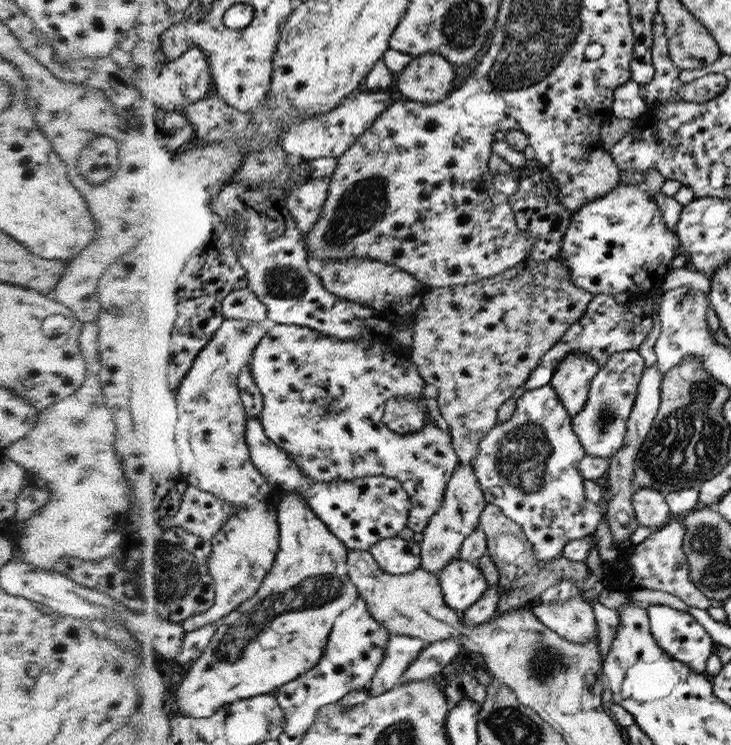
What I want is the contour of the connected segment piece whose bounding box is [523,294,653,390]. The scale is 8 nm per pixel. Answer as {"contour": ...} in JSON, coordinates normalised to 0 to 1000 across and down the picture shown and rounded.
{"contour":[[[818,395],[808,403],[799,426],[777,440],[774,448],[759,462],[741,482],[737,491],[726,499],[725,507],[715,515],[718,523],[731,523],[752,515],[759,497],[767,483],[782,474],[793,474],[810,479],[822,493],[841,472],[858,470],[871,471],[878,458],[892,440],[893,430],[881,421],[867,421],[855,408],[844,408],[840,395]]]}

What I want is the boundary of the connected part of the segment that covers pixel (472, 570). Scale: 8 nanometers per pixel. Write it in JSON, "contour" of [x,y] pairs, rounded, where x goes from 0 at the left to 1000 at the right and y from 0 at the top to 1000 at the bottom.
{"contour":[[[618,752],[606,768],[599,768],[602,789],[611,811],[625,821],[642,819],[668,793],[668,780],[651,756]]]}

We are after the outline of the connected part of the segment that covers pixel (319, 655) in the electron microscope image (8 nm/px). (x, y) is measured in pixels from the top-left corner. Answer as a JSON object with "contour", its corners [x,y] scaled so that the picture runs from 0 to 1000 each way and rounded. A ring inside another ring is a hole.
{"contour":[[[405,659],[391,664],[382,681],[383,742],[376,761],[358,784],[353,800],[338,805],[323,821],[300,838],[298,848],[287,868],[271,887],[252,897],[245,913],[242,940],[245,956],[254,961],[282,965],[304,949],[369,932],[378,923],[410,910],[438,891],[446,879],[460,834],[494,801],[491,787],[477,772],[479,738],[435,693],[423,671]]]}

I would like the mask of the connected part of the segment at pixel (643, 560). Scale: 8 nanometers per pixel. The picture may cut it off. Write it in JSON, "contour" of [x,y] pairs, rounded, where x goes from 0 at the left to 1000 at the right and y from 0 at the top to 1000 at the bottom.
{"contour":[[[921,694],[919,699],[906,710],[895,710],[893,717],[886,719],[878,730],[860,734],[860,753],[858,765],[869,779],[869,788],[906,792],[922,800],[927,800],[943,813],[949,816],[969,817],[971,803],[963,797],[944,780],[941,753],[933,737],[938,707],[932,694]]]}

